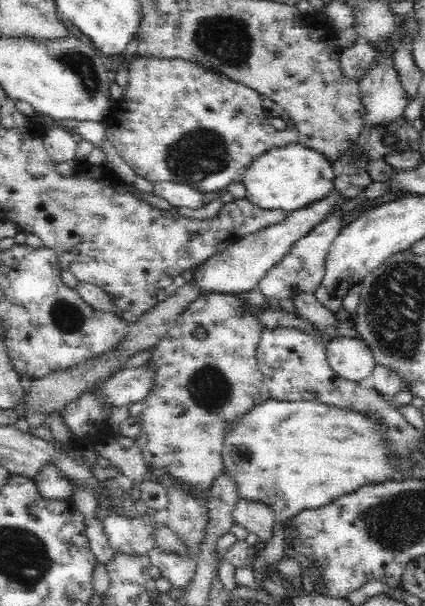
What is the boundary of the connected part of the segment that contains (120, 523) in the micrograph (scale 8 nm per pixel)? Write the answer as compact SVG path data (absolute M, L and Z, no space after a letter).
M155 510L142 518L128 519L121 515L106 516L103 519L103 534L112 551L130 557L148 557L153 547L150 527L156 522Z

